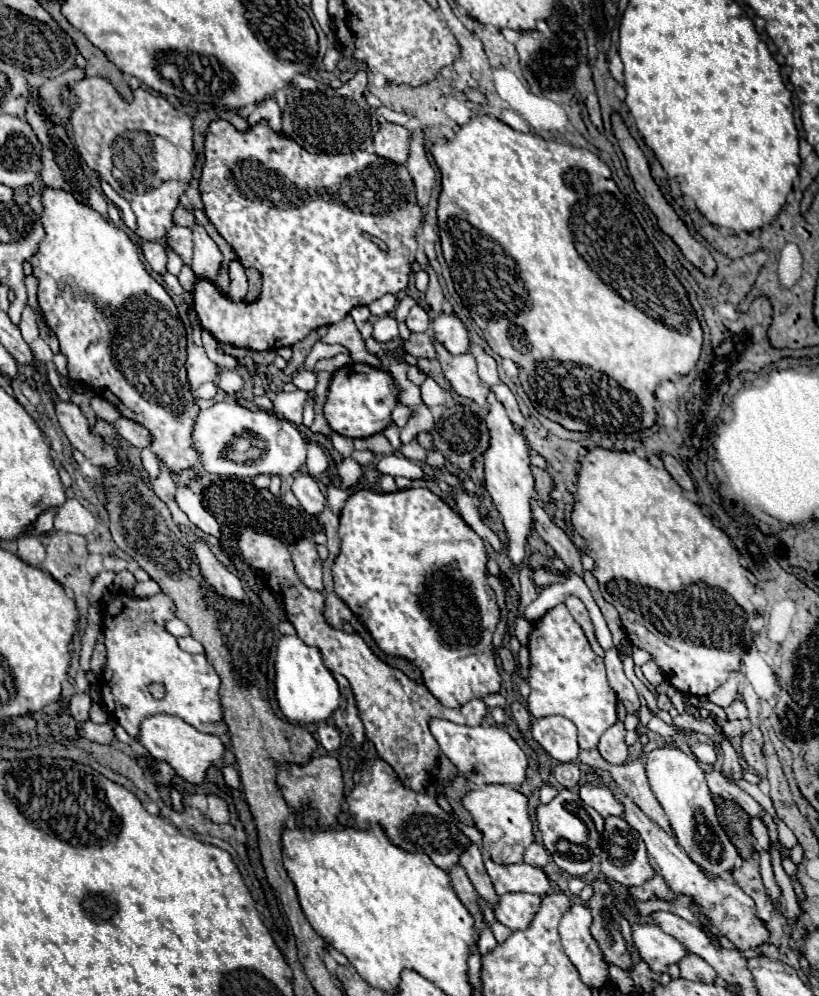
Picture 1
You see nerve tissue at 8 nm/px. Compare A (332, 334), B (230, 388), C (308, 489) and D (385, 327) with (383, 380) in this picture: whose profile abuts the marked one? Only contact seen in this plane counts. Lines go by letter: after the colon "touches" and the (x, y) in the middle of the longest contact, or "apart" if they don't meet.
A: touches (367, 364)
B: apart
C: apart
D: apart

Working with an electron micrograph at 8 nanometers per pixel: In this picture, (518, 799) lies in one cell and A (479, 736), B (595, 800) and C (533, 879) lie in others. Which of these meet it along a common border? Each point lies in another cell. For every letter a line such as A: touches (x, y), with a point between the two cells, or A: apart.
A: touches (494, 783)
B: apart
C: touches (501, 863)

